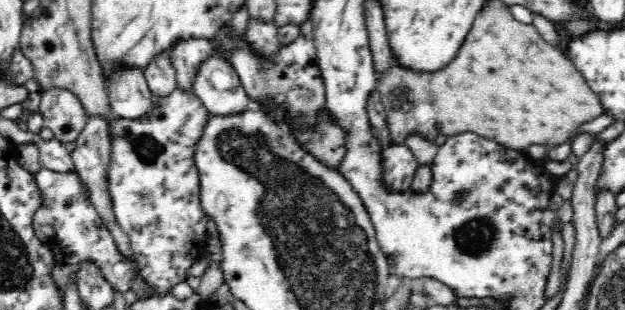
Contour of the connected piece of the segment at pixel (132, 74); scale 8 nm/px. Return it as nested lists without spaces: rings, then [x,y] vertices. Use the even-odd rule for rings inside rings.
[[[117,69],[107,81],[111,112],[118,118],[139,118],[152,110],[152,93],[140,69]]]

